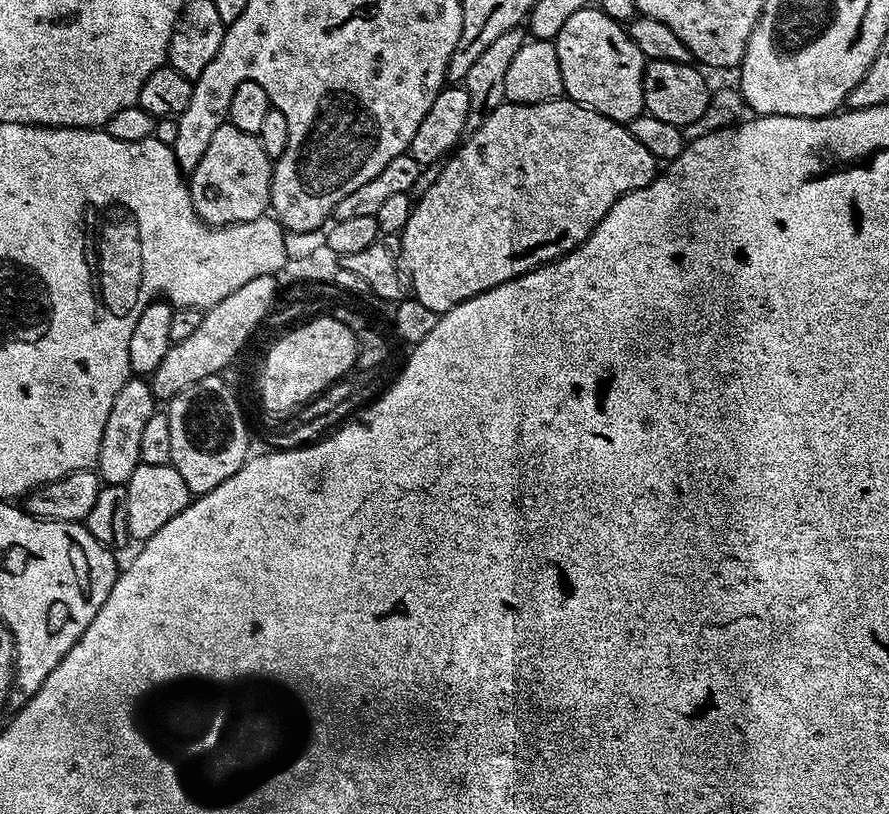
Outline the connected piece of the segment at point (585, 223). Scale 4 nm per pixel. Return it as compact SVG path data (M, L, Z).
M567 98L542 102L541 104L500 104L498 110L494 110L478 126L478 130L471 133L443 161L438 178L430 190L419 193L418 199L413 203L412 213L406 222L404 231L399 233L400 255L403 267L406 269L407 279L410 281L410 292L415 300L422 302L429 310L434 310L438 314L449 312L454 306L474 298L491 288L502 286L519 276L525 276L527 272L533 272L535 268L540 268L544 264L550 264L554 260L573 252L578 245L586 242L586 238L606 218L610 206L618 202L620 196L628 192L638 190L646 186L658 175L658 162L634 134L628 132L627 127L619 120L606 118L600 112L595 112L593 108L588 108L584 104L576 104Z

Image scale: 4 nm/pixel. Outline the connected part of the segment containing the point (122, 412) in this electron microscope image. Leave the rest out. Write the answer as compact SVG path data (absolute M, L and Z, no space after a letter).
M129 377L121 390L118 390L109 417L106 418L96 463L97 475L104 484L127 485L130 476L140 464L143 427L157 408L158 402L152 392L151 383L141 377Z

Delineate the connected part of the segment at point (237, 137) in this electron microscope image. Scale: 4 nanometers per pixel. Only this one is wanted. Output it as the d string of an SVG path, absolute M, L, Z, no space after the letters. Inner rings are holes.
M221 122L217 128L215 125L208 133L208 145L193 163L187 181L194 210L213 226L257 220L269 211L272 202L273 167L273 161L255 136L227 122Z

